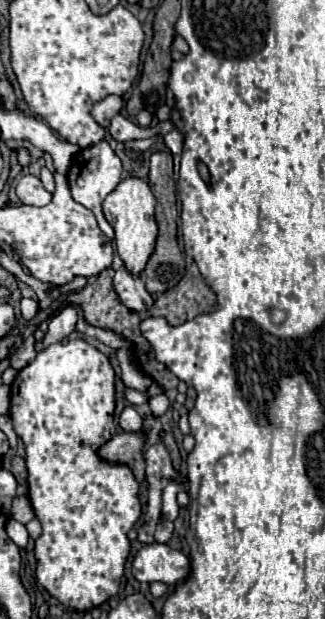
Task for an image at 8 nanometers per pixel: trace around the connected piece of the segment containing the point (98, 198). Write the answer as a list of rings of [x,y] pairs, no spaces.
[[[100,140],[98,144],[94,146],[88,146],[84,150],[80,150],[76,154],[76,158],[72,160],[72,166],[68,170],[68,184],[70,184],[70,192],[72,192],[72,198],[76,202],[80,202],[82,206],[90,208],[98,220],[98,226],[100,230],[110,238],[114,240],[114,230],[112,226],[106,222],[104,214],[102,214],[102,202],[104,198],[114,190],[114,186],[122,180],[122,162],[120,158],[114,154],[114,150],[110,148],[110,144],[106,140]]]

